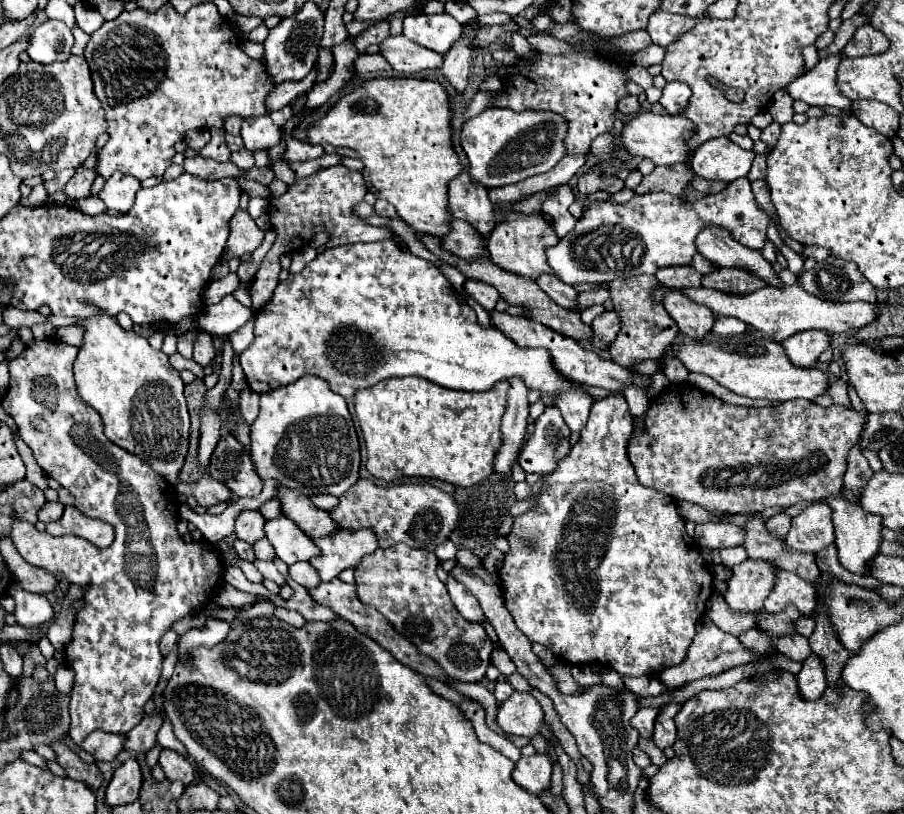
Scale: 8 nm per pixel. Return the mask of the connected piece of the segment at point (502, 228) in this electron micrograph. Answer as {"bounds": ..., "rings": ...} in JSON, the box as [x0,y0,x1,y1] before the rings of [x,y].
{"bounds":[488,203,558,281],"rings":[[[498,203],[496,205],[498,211],[506,211],[506,213],[500,213],[504,219],[500,219],[500,223],[496,223],[492,235],[488,237],[490,259],[500,269],[514,271],[514,273],[526,275],[526,277],[536,281],[542,273],[552,273],[548,261],[546,261],[544,249],[546,249],[546,245],[558,243],[558,235],[554,233],[554,229],[544,219],[542,213],[538,213],[538,215],[524,215],[520,211],[512,211],[512,205],[514,203]]]}

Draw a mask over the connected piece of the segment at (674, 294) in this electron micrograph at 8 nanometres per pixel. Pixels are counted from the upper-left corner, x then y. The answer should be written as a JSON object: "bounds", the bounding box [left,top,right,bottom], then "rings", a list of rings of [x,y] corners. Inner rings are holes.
{"bounds":[664,291,714,339],"rings":[[[670,291],[664,309],[676,321],[680,331],[692,339],[704,339],[712,331],[714,313],[708,307],[702,307],[692,299],[678,295],[678,291]]]}

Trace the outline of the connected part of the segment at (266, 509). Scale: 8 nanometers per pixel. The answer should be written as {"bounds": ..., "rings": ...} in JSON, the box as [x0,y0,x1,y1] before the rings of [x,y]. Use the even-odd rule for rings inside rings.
{"bounds":[260,499,284,519],"rings":[[[270,499],[266,501],[264,505],[260,505],[260,513],[266,517],[266,519],[276,519],[276,517],[282,517],[284,511],[282,511],[282,503],[278,499]]]}

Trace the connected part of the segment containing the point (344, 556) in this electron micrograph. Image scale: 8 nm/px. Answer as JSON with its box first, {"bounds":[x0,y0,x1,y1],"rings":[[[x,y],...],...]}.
{"bounds":[310,529,378,581],"rings":[[[342,529],[338,535],[330,539],[316,539],[314,543],[320,547],[322,555],[314,557],[310,563],[322,581],[336,579],[344,569],[356,569],[366,555],[378,549],[378,537],[370,529]]]}

